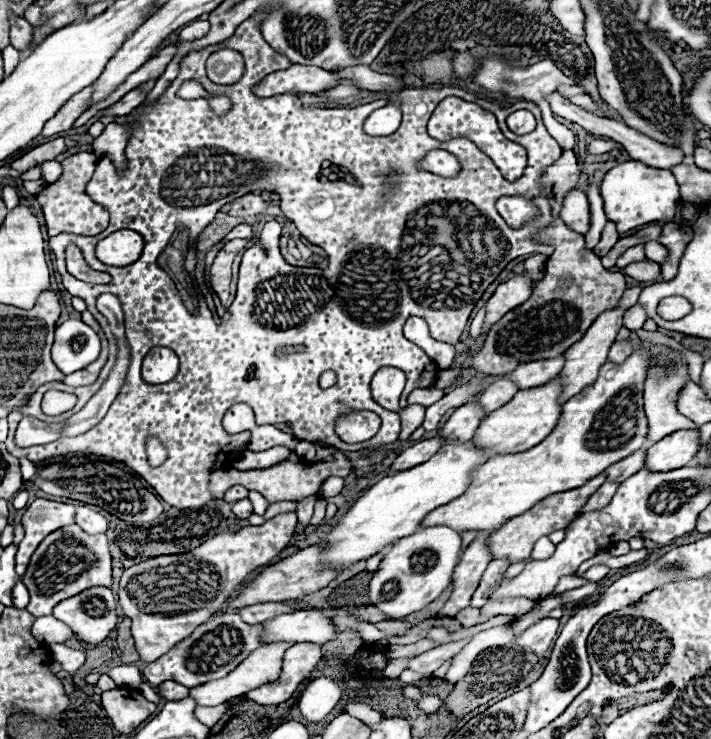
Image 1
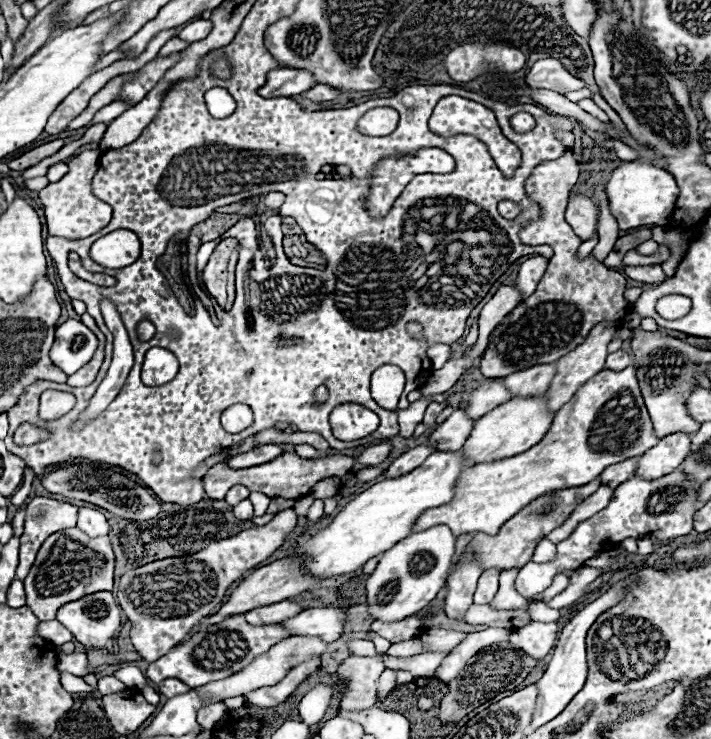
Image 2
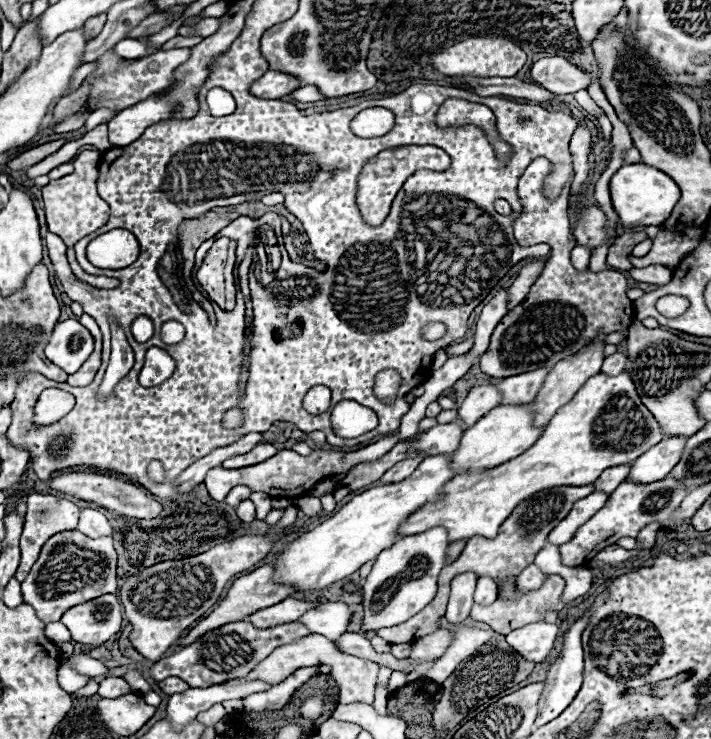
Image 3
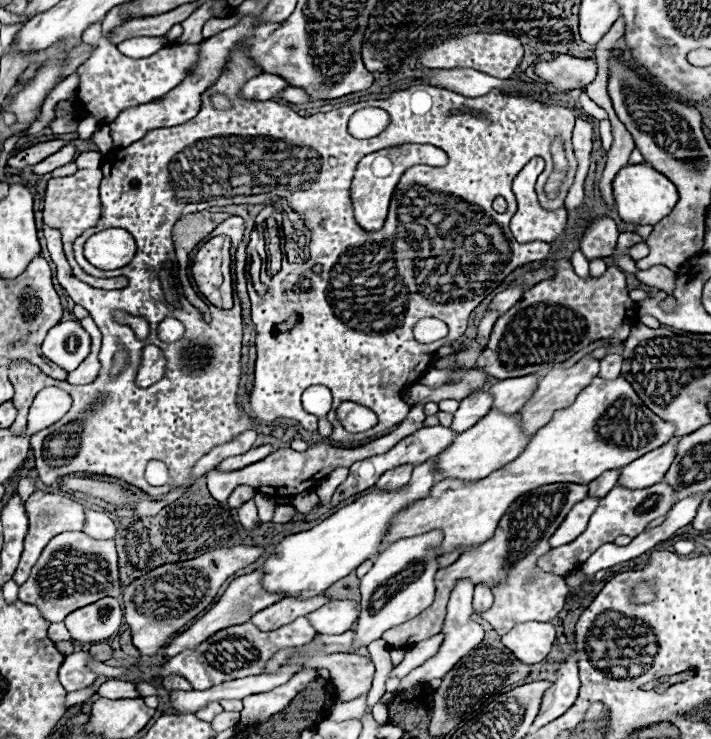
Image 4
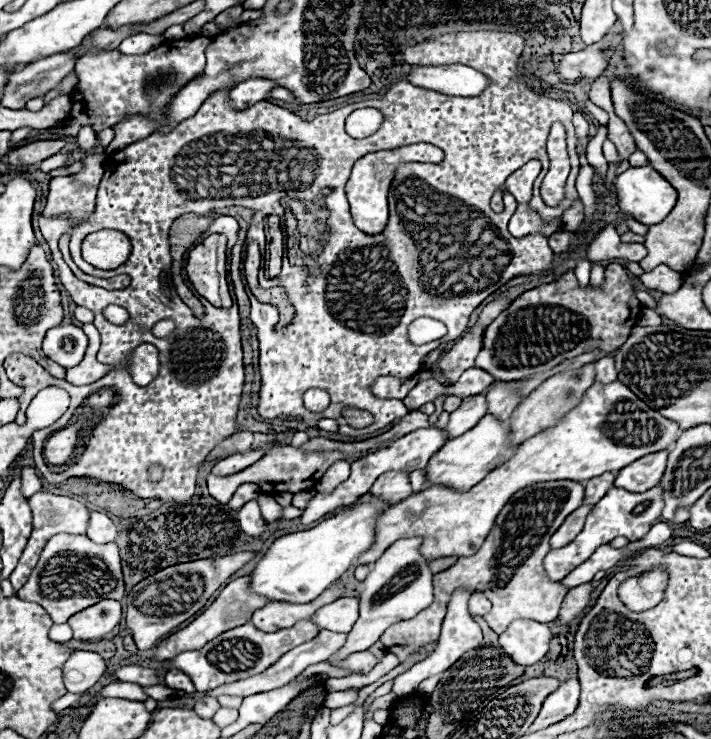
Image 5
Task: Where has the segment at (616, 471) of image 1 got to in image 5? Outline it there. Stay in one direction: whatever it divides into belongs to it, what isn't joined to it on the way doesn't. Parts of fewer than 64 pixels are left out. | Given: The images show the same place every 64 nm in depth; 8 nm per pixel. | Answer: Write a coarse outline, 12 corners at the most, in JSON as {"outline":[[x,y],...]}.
{"outline":[[614,472],[588,480],[582,504],[596,504],[612,488]]}

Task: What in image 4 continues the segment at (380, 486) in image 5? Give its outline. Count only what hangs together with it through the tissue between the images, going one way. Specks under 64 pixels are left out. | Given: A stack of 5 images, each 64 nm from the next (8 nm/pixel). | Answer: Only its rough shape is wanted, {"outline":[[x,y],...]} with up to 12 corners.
{"outline":[[412,466],[388,470],[376,490],[398,490],[410,480]]}

